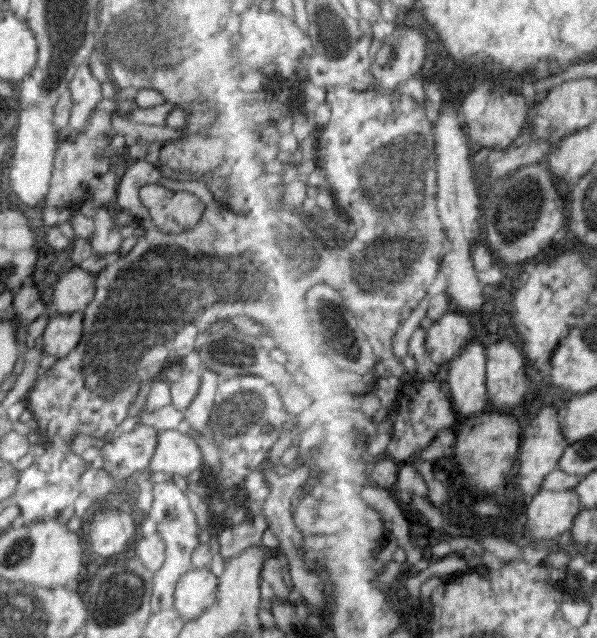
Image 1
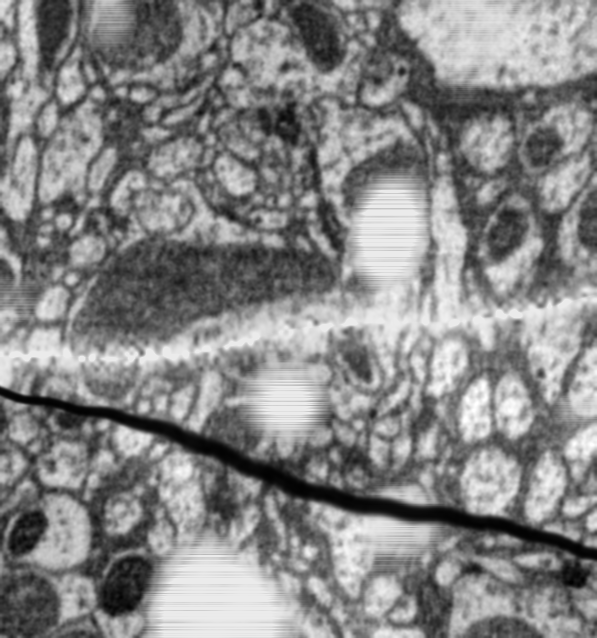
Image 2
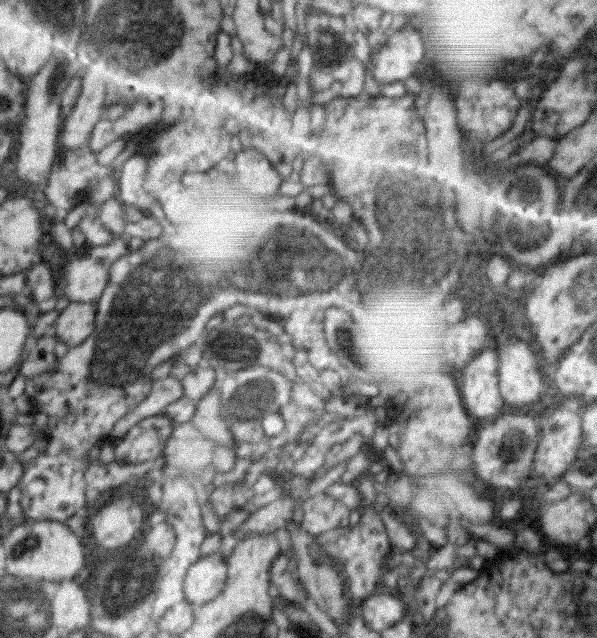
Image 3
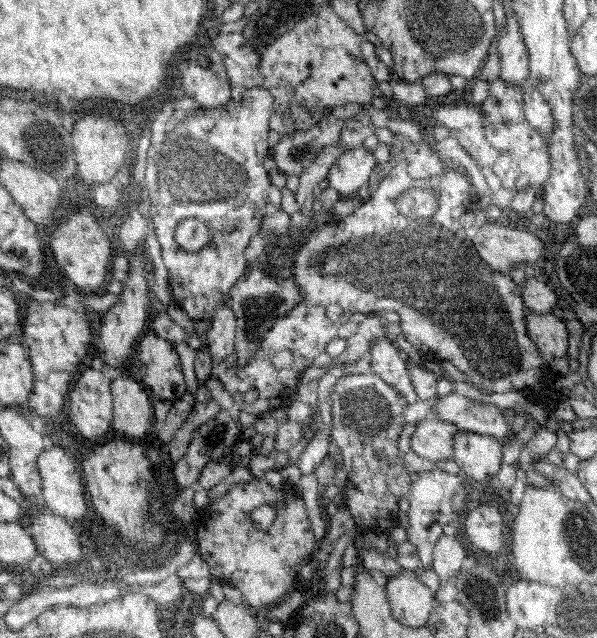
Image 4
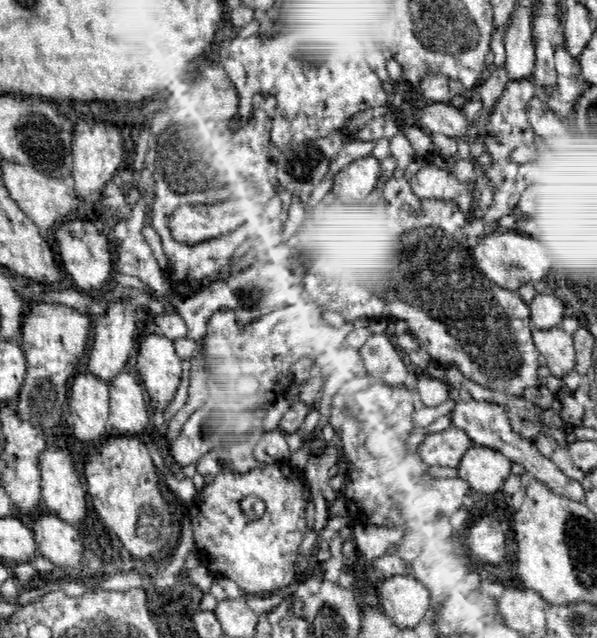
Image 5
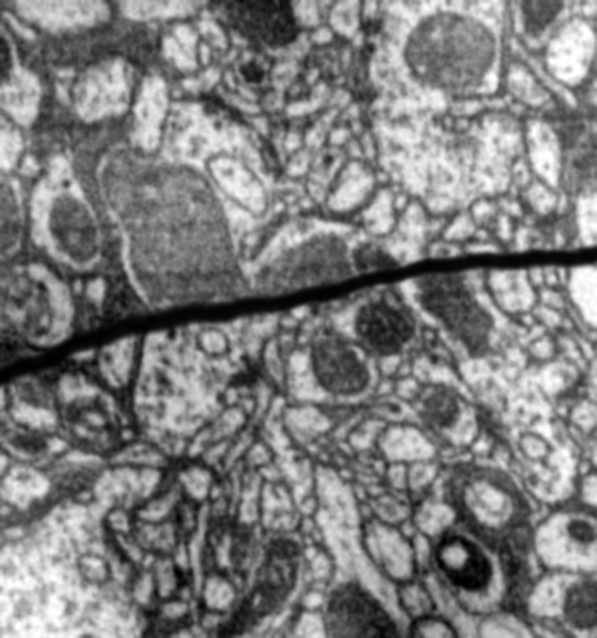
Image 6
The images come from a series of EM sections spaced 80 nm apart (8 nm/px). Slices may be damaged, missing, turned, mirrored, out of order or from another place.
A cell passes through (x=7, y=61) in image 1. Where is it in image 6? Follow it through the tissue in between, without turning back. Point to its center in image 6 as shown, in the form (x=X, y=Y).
(x=568, y=58)

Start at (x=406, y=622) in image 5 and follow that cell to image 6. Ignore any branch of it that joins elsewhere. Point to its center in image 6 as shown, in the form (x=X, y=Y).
(x=392, y=551)

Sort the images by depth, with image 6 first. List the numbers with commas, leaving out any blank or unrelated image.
6, 3, 1, 2, 4, 5

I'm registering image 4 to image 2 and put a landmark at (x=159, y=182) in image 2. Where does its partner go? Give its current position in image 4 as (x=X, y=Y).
(x=425, y=173)

